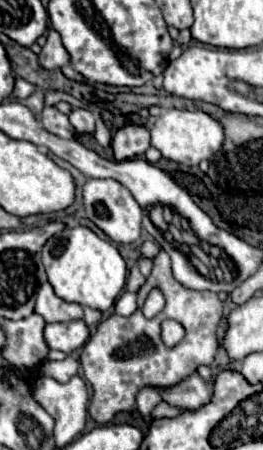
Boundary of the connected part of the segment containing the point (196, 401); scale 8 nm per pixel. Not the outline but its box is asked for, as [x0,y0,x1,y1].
[159,372,213,412]

